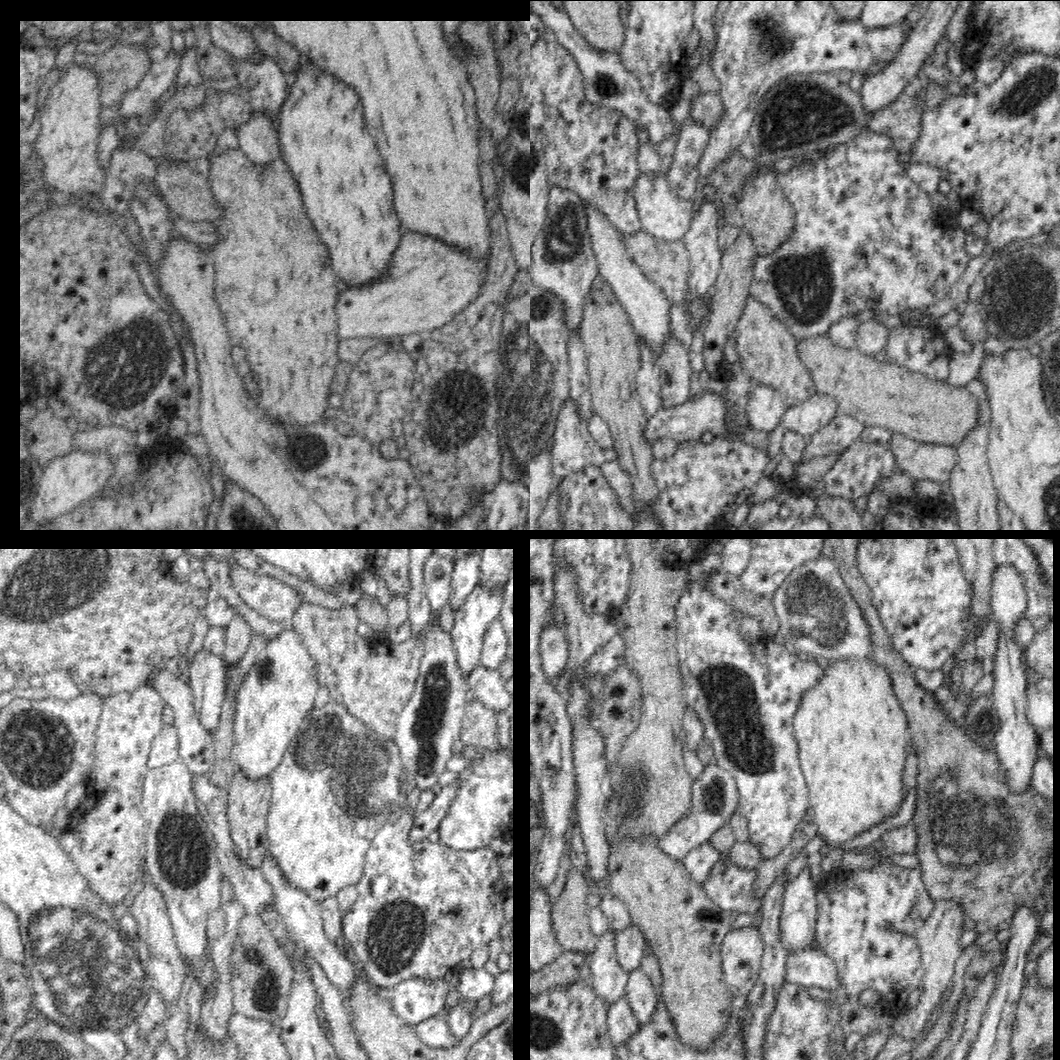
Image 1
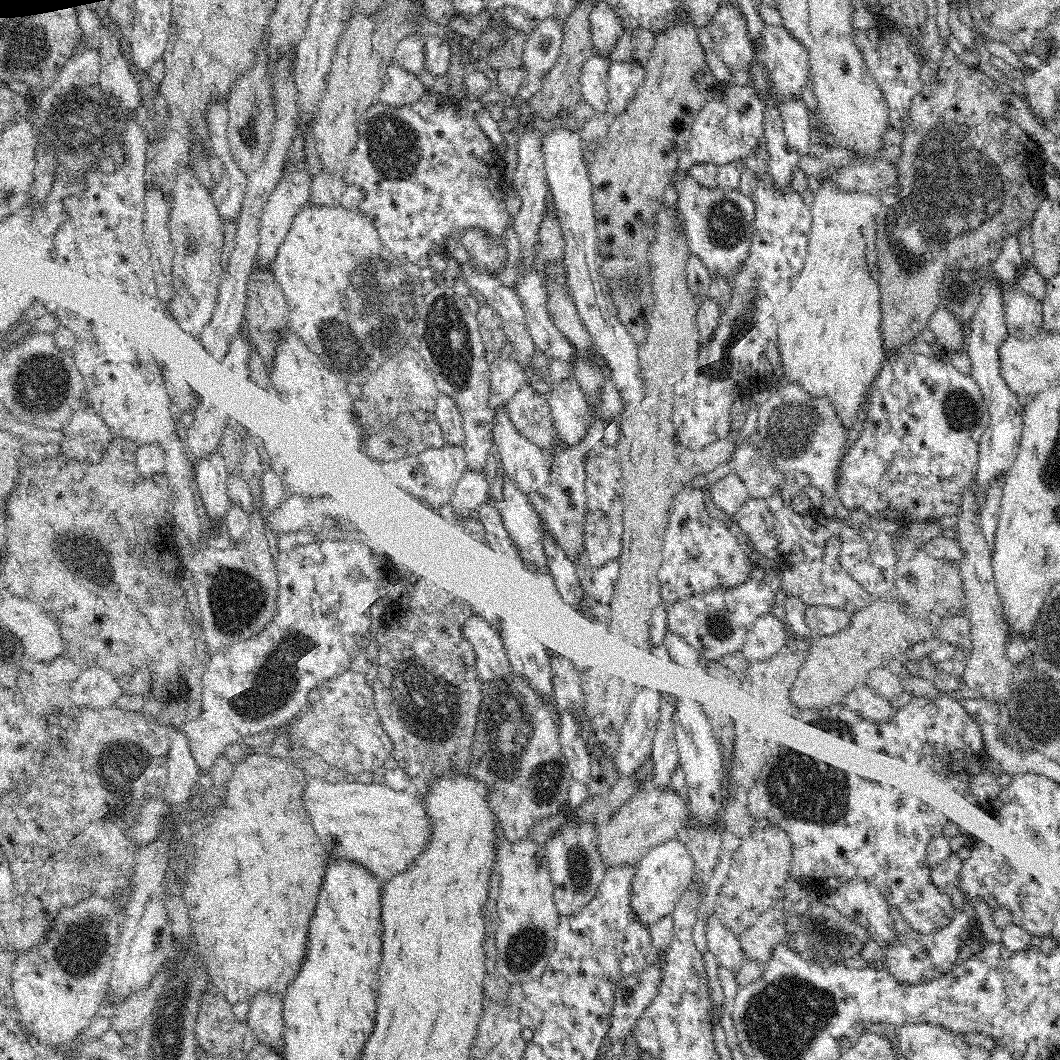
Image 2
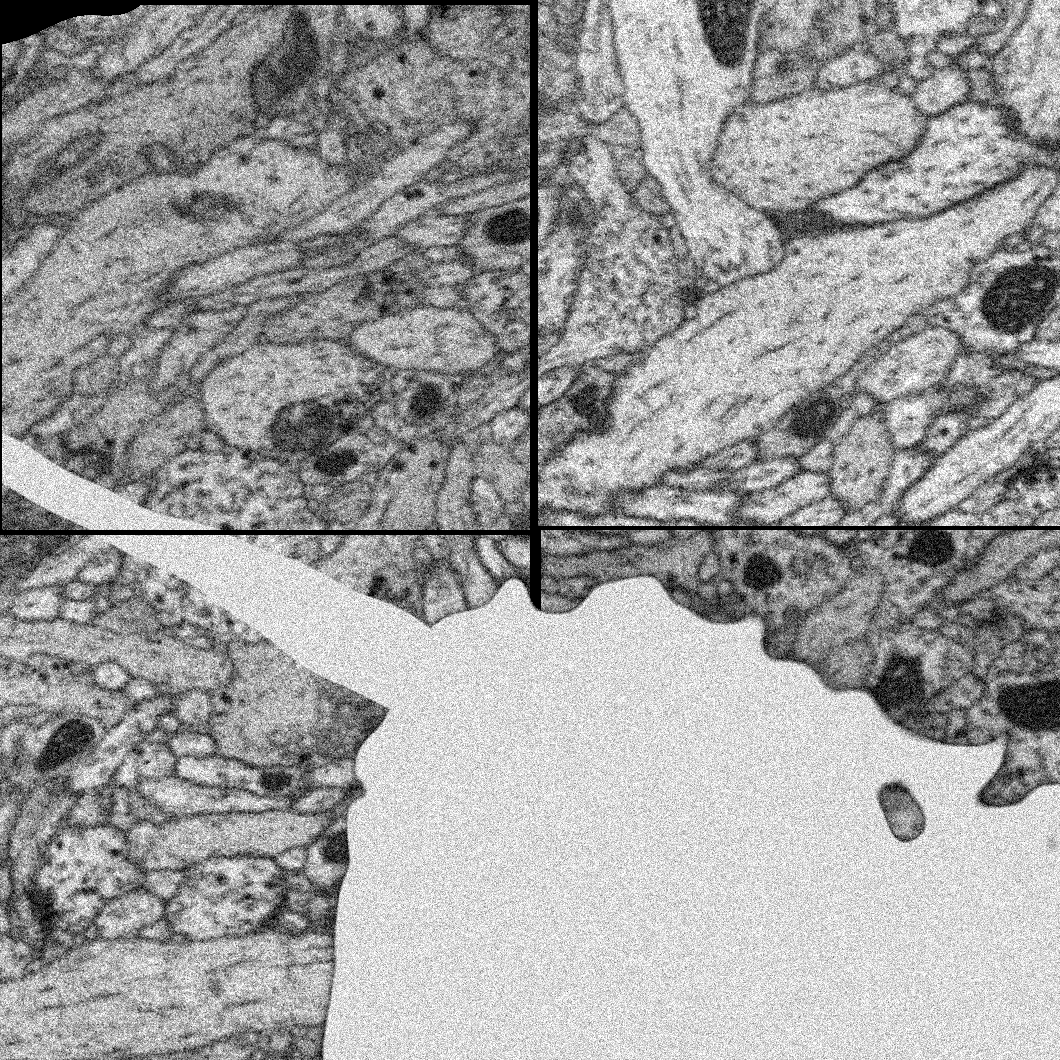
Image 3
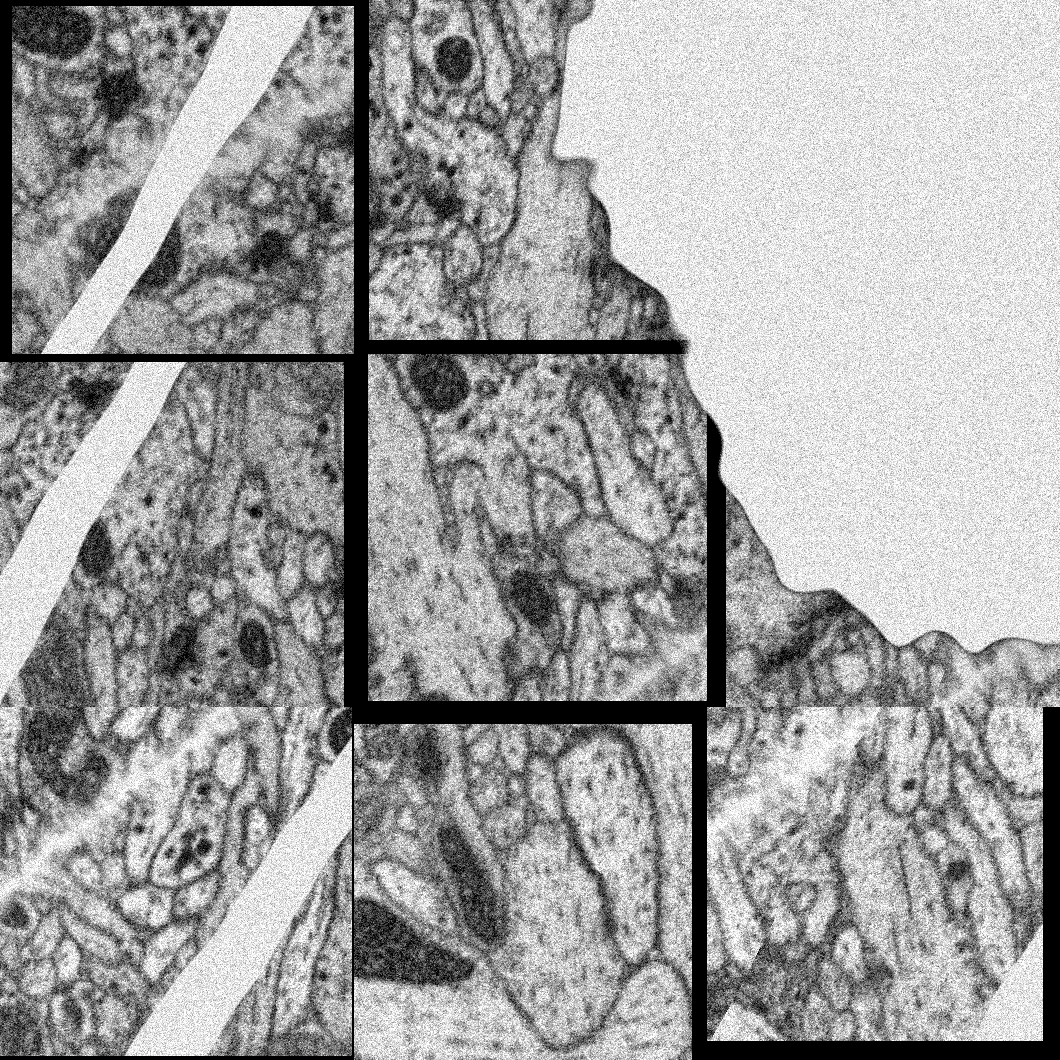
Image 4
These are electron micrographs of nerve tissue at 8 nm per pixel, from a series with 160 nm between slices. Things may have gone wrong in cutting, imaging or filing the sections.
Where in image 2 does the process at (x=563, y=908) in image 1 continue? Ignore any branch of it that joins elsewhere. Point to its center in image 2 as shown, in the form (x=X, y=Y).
(x=560, y=93)

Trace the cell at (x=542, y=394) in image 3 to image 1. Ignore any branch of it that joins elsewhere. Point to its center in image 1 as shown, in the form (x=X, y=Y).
(x=438, y=570)

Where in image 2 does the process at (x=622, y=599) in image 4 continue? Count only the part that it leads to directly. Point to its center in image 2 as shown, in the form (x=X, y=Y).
(x=636, y=743)

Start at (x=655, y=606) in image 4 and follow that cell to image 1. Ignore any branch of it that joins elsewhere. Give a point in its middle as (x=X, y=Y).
(x=675, y=367)

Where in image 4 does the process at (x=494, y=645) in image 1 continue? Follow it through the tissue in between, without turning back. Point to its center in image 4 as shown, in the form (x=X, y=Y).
(x=148, y=907)

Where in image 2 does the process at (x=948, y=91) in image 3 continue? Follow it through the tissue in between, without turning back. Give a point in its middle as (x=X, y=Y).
(x=265, y=1017)

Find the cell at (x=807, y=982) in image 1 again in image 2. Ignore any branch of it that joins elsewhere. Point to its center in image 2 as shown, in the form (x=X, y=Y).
(x=786, y=62)

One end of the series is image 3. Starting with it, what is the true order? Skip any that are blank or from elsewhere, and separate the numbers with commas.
3, 4, 2, 1

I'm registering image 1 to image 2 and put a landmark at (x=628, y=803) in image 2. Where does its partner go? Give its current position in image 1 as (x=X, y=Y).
(x=623, y=272)

